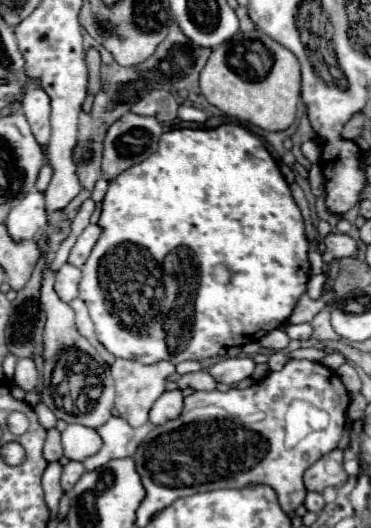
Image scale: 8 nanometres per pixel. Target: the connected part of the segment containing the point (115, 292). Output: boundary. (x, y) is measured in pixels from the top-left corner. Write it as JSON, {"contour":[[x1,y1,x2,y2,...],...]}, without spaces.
{"contour":[[221,123,215,129,173,129,163,133,157,151,151,157,109,181,109,189,101,203,99,227,101,237,95,243,87,263,81,267,83,277,79,283,79,297,89,307,97,339,109,353,121,359,133,359,143,365,151,365,157,361,171,361,177,365,181,361,205,361,209,357,217,357,221,349,259,341,265,333,283,325,301,295,307,291,311,265,307,259,309,239,305,233,301,209,293,201,287,181,279,171,275,159,265,149,263,141,237,123]]}

